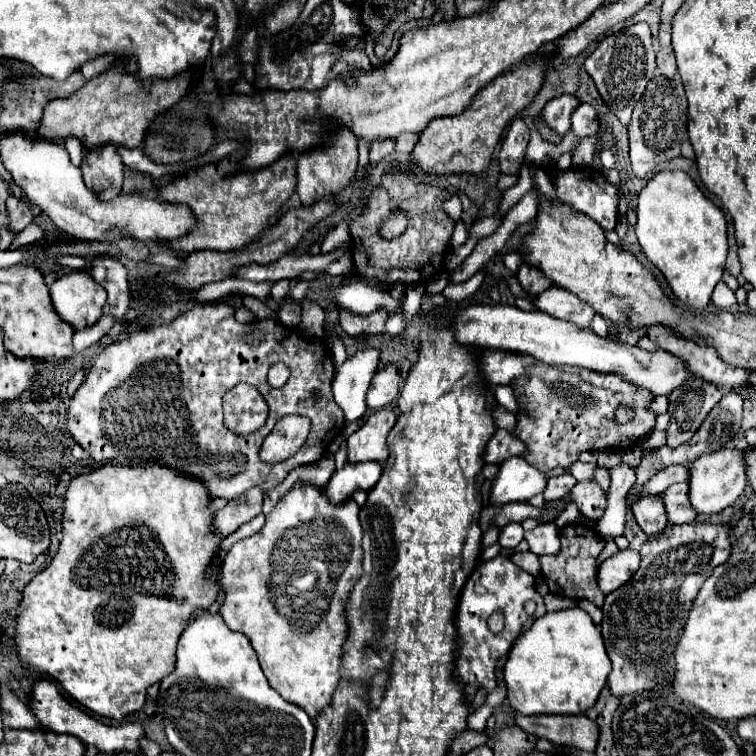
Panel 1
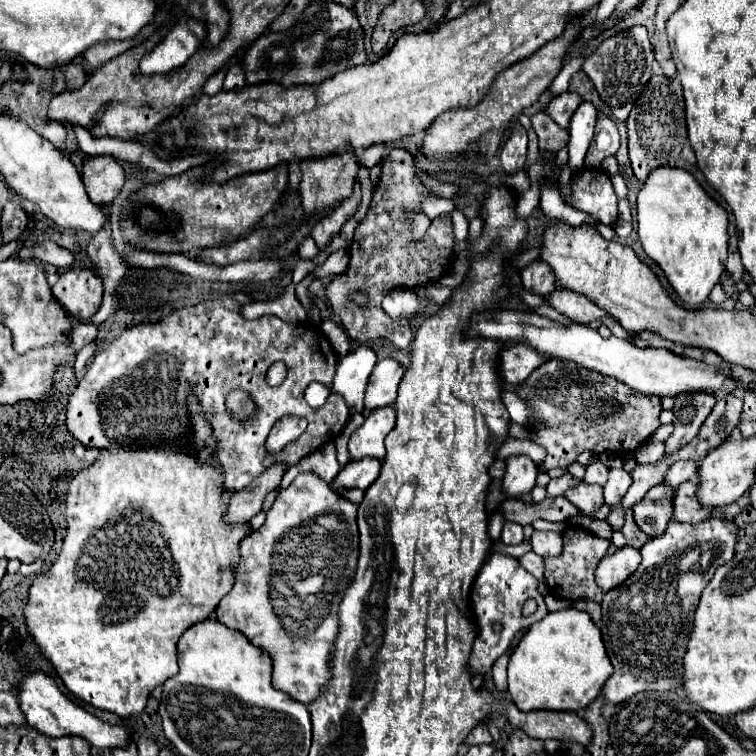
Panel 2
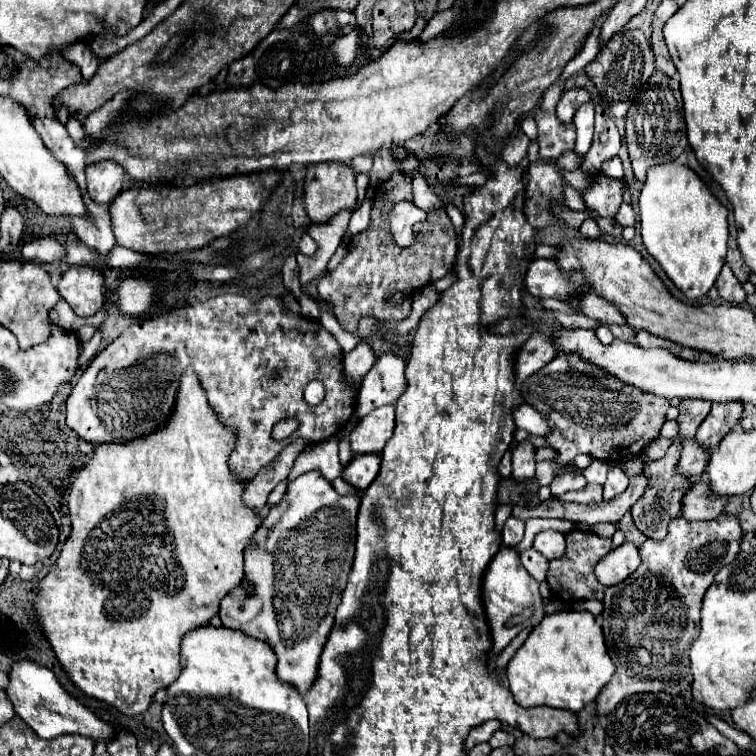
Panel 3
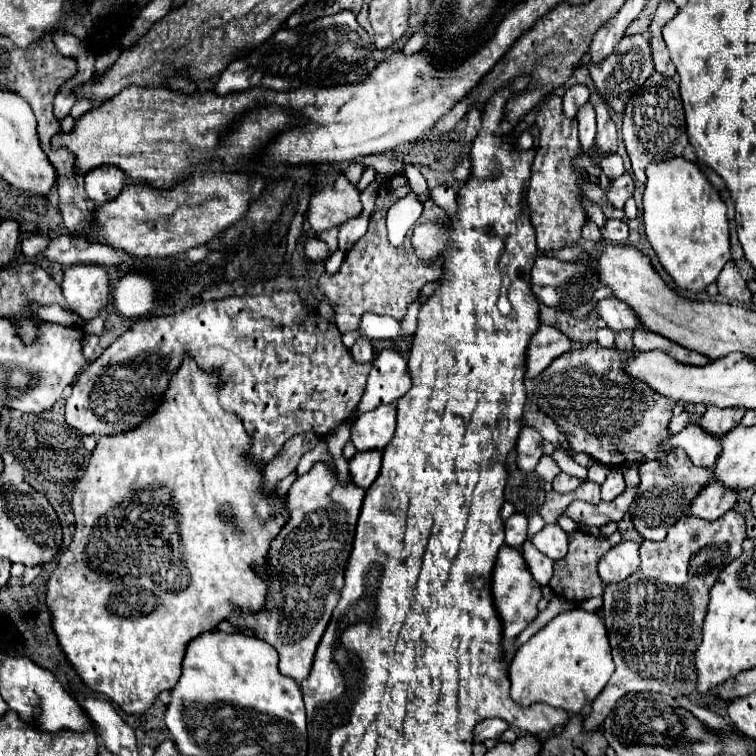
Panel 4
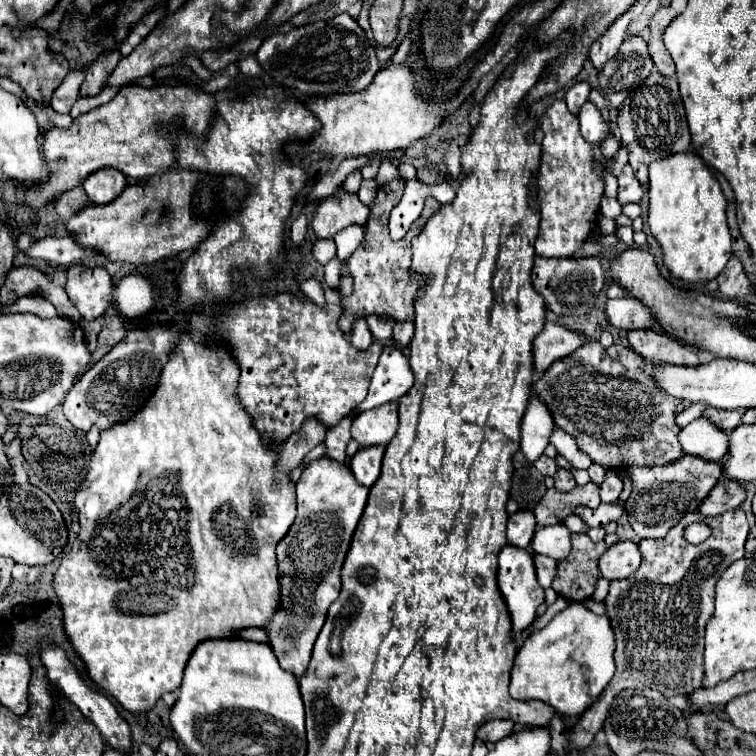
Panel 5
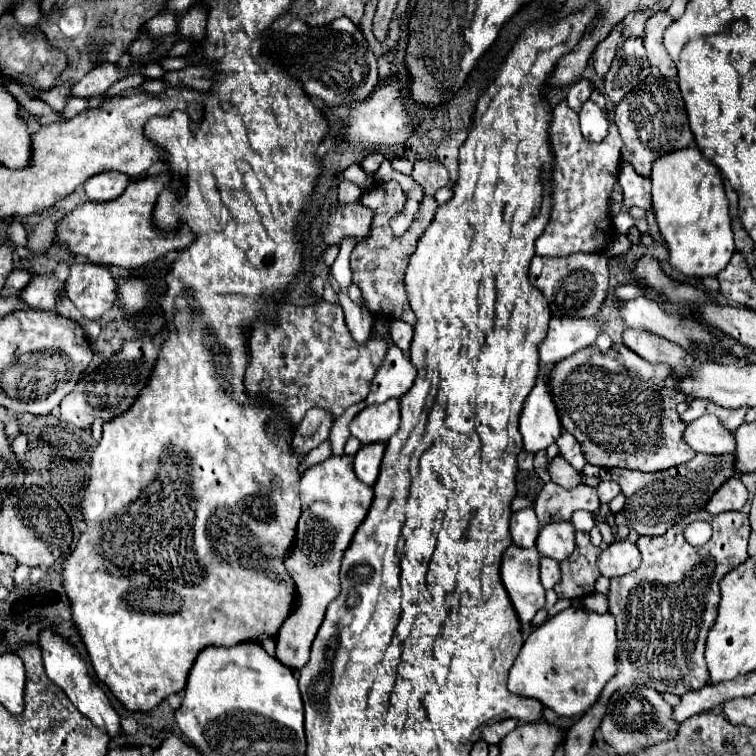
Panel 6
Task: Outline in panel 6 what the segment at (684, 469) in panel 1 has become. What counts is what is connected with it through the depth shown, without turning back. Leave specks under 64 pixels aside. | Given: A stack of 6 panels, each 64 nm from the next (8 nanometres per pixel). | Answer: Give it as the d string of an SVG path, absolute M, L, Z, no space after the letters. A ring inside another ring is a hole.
M704 414L702 417L688 424L684 432L684 440L690 448L704 454L732 454L736 450L736 438L732 432L728 432L720 420L712 414Z

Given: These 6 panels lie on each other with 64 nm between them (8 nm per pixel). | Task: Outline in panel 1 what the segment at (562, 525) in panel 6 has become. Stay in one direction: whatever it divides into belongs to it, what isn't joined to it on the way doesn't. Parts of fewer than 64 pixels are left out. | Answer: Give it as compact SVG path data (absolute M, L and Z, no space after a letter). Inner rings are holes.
M548 522L548 524L540 524L534 530L526 532L524 538L528 540L528 546L534 554L542 556L542 554L558 554L560 550L560 532L556 528L556 524Z

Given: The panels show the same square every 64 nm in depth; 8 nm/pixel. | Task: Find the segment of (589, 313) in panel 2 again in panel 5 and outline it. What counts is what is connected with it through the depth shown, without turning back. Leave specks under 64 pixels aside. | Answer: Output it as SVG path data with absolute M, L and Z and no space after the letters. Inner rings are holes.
M632 298L608 300L606 316L610 326L618 330L638 330L638 328L660 330L658 318L640 300L632 300Z

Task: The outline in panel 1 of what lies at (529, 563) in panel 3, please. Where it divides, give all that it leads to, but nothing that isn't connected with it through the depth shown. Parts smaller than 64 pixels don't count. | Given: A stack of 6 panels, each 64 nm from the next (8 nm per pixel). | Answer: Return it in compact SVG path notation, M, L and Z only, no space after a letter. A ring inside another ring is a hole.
M530 550L512 554L512 562L518 564L522 570L530 572L532 576L538 576L538 574L540 574L540 560L538 560L538 556L536 556L534 552L530 552Z

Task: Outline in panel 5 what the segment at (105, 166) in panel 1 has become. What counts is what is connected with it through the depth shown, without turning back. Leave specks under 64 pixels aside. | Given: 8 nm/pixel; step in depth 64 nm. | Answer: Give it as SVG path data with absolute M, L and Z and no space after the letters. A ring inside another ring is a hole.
M102 168L84 180L86 196L92 204L108 204L112 202L126 186L126 176L116 172L116 168Z

